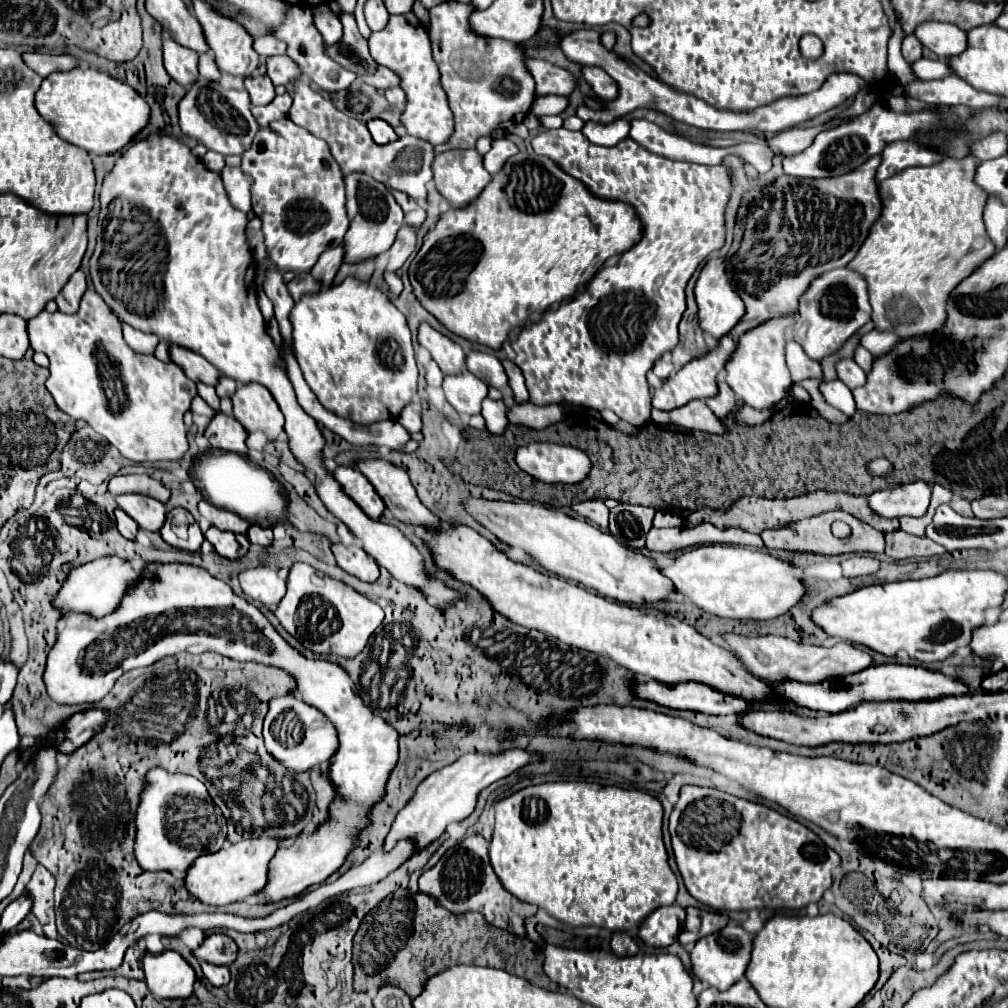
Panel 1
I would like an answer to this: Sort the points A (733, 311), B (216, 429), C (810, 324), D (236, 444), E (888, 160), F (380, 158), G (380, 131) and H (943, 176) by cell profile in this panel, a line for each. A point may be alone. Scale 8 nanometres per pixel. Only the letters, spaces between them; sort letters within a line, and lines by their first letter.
A
B D
C
E
F
G
H

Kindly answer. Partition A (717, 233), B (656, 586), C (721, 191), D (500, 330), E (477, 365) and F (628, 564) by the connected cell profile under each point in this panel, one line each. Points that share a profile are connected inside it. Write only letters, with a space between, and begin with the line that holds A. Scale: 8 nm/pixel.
A C
B F
D
E

